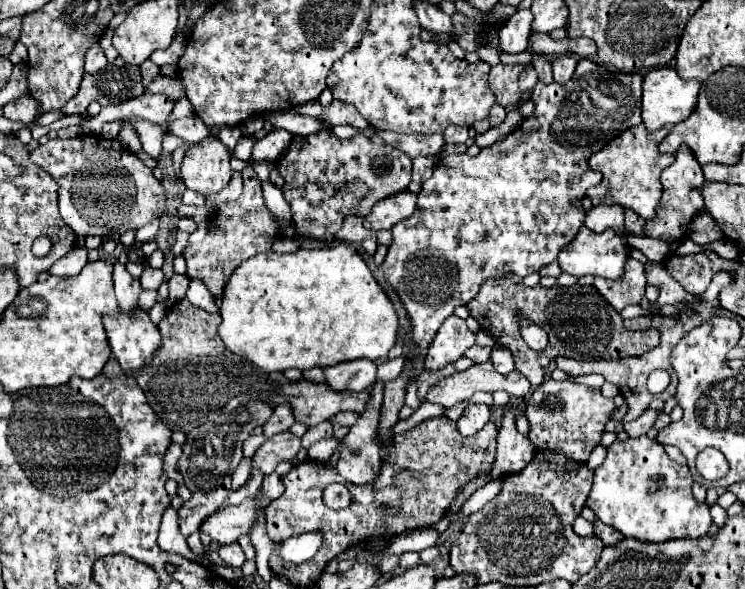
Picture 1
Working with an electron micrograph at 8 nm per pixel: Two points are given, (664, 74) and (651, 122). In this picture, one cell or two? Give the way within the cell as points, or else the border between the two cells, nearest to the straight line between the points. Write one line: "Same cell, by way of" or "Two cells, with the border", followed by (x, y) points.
Same cell, by way of (655, 97)

